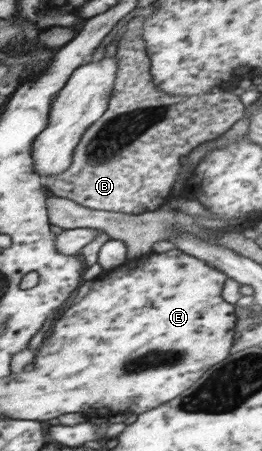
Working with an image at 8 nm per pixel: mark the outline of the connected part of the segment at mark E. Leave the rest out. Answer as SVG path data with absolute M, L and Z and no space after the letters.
M171 250L160 254L151 253L146 257L128 259L128 263L124 264L124 271L118 277L116 277L116 271L112 270L102 274L94 281L90 292L82 298L80 303L76 303L76 305L72 305L67 311L64 311L62 317L57 318L56 325L52 325L50 339L44 341L44 345L40 347L40 351L38 351L38 355L36 355L32 367L30 367L32 371L28 371L36 377L36 393L34 393L34 397L30 397L30 403L18 403L16 419L48 421L66 413L84 413L84 403L86 403L86 415L90 417L103 417L124 413L124 411L140 414L168 403L175 398L177 399L185 389L194 385L207 369L221 363L230 356L230 348L237 339L237 332L234 330L236 329L237 317L235 316L235 305L224 301L221 296L224 283L228 279L228 276L222 271L218 271L215 267L208 265L197 257L183 254L179 250Z

